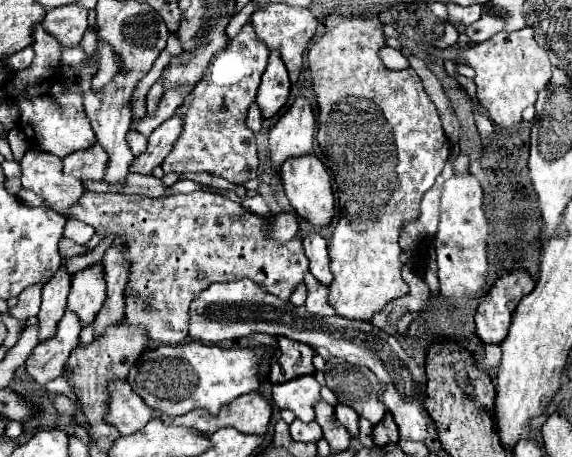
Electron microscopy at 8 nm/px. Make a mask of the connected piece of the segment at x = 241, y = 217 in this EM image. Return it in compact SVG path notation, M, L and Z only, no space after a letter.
M86 190L78 200L78 206L74 206L74 218L90 224L102 236L118 236L122 240L126 260L130 262L128 288L124 290L126 322L146 328L146 336L150 340L164 344L178 344L188 336L188 306L206 286L214 282L250 278L264 286L270 294L288 300L308 270L300 236L286 244L270 240L260 232L262 216L252 214L244 210L244 206L212 192L198 190L192 194L148 198L142 194L98 194Z

